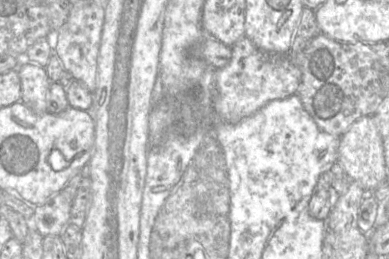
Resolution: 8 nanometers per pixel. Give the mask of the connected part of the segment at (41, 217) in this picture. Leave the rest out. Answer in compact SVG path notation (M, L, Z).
M59 192L52 196L45 204L35 209L31 219L35 228L43 237L60 235L70 223L71 206L74 198Z

